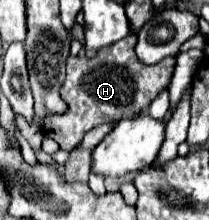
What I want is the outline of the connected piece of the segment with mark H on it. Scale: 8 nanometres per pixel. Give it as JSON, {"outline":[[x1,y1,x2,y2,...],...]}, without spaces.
{"outline":[[128,35,116,45,104,47,96,53,96,57,68,57,66,63,66,79,60,87,60,97,66,101,68,109,62,115,48,115,42,121,42,133,52,137,60,149,72,151,84,139,84,133,94,129,96,125,108,121,120,121,128,117,136,117,148,109,150,101,168,87,174,73,174,57,162,59,156,65,142,63,134,53,136,37]]}

